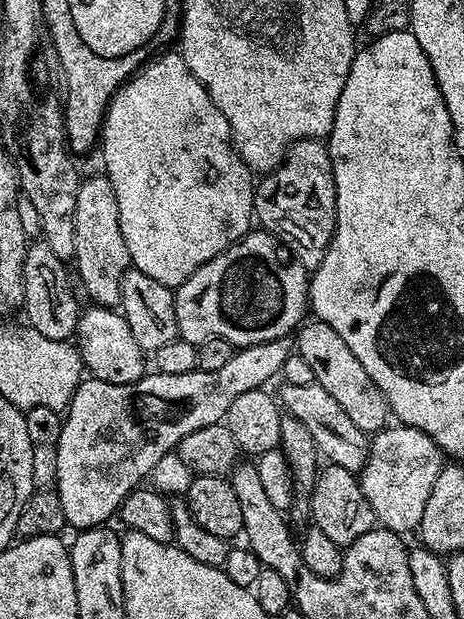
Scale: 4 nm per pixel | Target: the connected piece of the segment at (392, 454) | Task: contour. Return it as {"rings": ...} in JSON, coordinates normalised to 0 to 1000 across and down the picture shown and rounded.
{"rings":[[[847,687],[823,695],[817,708],[823,709],[821,735],[838,742],[838,793],[830,787],[815,790],[804,813],[806,840],[836,858],[897,859],[912,842],[912,822],[920,816],[920,803],[929,803],[938,771],[946,771],[950,763],[955,730],[929,706],[920,706],[920,700],[892,690]]]}

